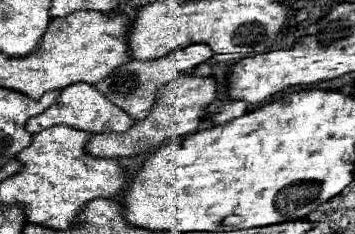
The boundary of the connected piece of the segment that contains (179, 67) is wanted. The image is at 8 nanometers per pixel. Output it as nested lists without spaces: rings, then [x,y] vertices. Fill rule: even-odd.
[[[191,44],[187,48],[181,48],[177,52],[171,52],[163,58],[157,58],[157,60],[145,60],[145,62],[137,62],[137,60],[131,60],[123,66],[119,66],[117,70],[113,70],[105,80],[101,80],[99,84],[95,84],[95,88],[107,98],[111,100],[115,106],[119,106],[123,112],[127,112],[133,120],[143,120],[147,118],[151,106],[155,104],[155,94],[157,90],[175,80],[179,74],[187,74],[191,72],[195,66],[199,66],[201,62],[209,60],[213,56],[213,50],[207,46],[207,44]]]

